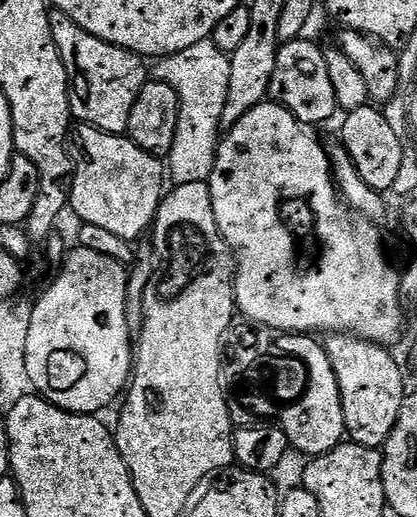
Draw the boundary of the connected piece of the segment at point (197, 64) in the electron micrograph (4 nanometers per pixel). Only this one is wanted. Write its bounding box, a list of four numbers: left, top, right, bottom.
[155,38,230,185]

